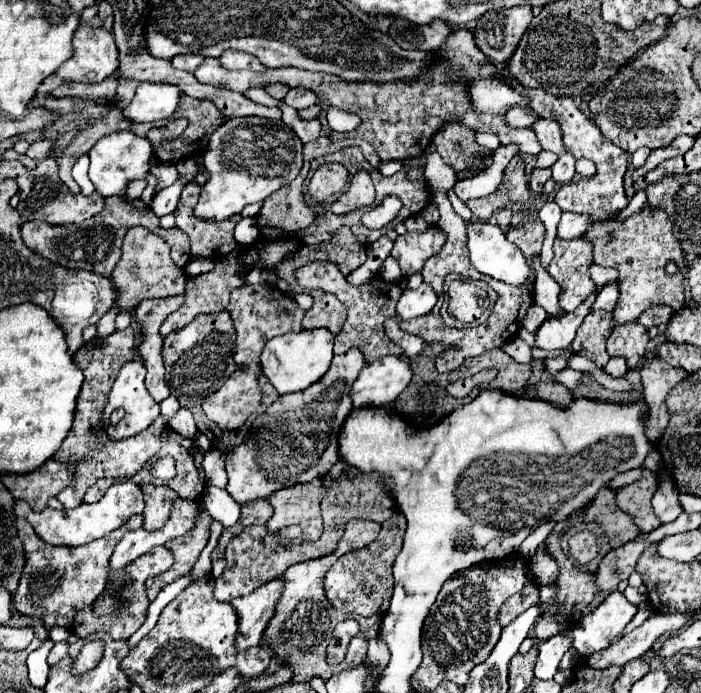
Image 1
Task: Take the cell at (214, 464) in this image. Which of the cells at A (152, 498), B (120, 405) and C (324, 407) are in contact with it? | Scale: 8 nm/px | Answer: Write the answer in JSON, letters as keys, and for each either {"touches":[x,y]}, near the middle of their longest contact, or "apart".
{"A":"apart","B":"apart","C":{"touches":[226,470]}}

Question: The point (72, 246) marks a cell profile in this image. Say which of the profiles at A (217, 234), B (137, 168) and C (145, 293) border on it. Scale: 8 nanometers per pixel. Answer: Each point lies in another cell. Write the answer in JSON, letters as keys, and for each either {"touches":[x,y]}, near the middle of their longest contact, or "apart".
{"A":{"touches":[188,239]},"B":{"touches":[114,195]},"C":{"touches":[154,233]}}

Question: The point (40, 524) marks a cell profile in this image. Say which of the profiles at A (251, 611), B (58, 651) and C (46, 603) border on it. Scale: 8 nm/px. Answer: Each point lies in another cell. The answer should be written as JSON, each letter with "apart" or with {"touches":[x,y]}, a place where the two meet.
{"A":"apart","B":"apart","C":{"touches":[69,545]}}

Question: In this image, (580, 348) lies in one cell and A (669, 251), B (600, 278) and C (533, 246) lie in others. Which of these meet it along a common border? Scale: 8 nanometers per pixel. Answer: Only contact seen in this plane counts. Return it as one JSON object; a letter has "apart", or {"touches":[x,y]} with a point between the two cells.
{"A":{"touches":[613,319]},"B":"apart","C":"apart"}

